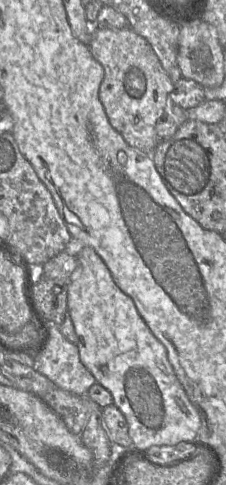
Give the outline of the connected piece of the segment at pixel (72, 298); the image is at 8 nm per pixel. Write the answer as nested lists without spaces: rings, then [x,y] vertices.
[[[72,238],[63,252],[77,259],[72,280],[67,285],[67,310],[77,335],[76,345],[80,361],[97,382],[111,391],[114,404],[128,423],[131,446],[146,451],[152,446],[194,442],[201,427],[199,412],[177,379],[168,361],[165,347],[139,315],[133,300],[115,284],[109,269],[93,248]]]

